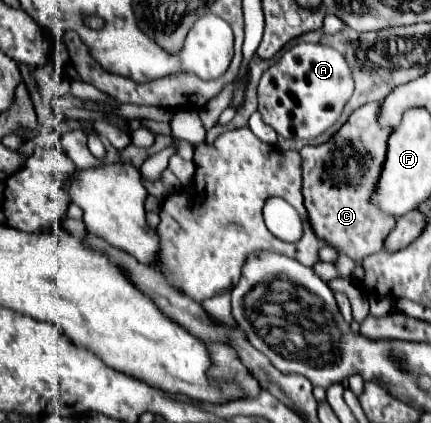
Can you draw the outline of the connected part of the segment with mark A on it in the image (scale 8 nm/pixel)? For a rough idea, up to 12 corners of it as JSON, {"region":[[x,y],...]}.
{"region":[[322,43],[264,71],[258,113],[284,139],[338,121],[352,75]]}

